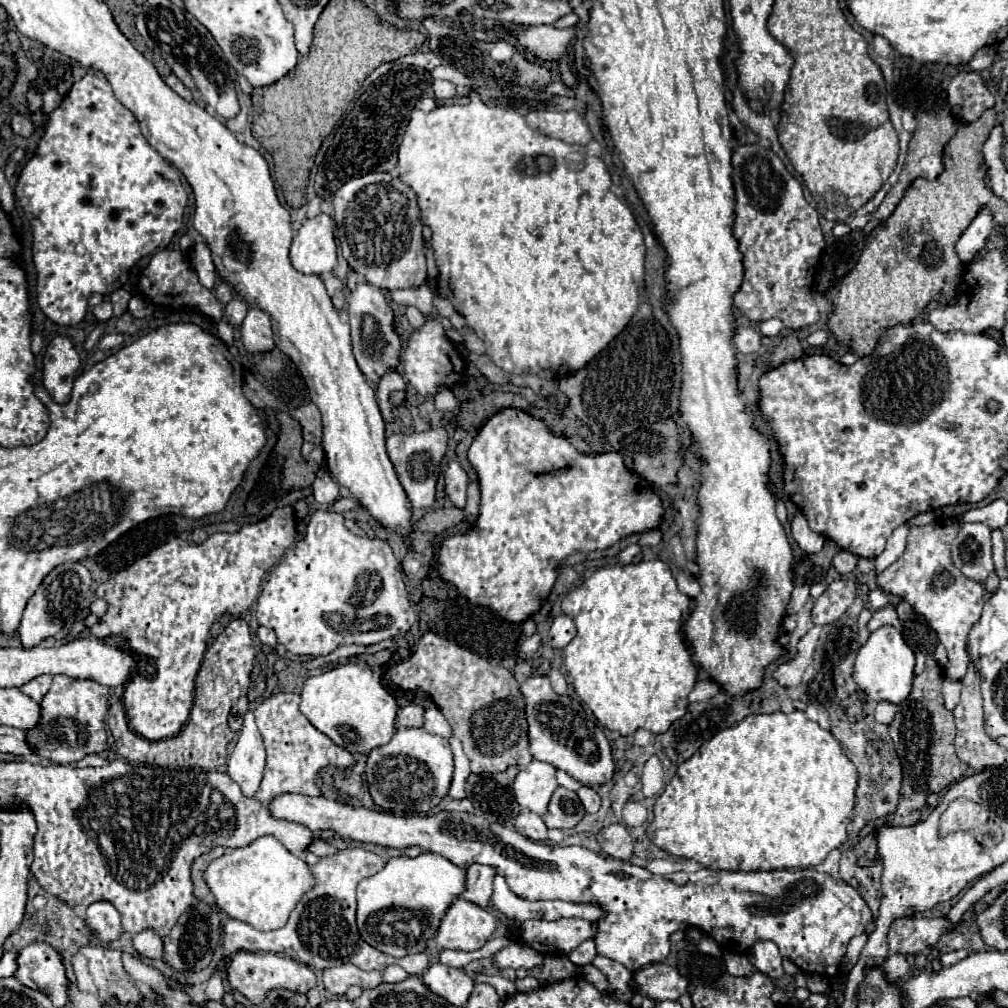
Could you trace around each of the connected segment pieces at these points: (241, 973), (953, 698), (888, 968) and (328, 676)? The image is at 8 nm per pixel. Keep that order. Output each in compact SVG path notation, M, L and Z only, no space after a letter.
M239 950L227 962L227 978L229 984L255 1006L263 1002L269 990L289 990L297 994L307 994L311 988L315 988L315 974L307 964L291 960L289 956L279 956L279 953Z
M961 680L943 682L943 698L945 698L945 706L949 710L953 710L959 704L959 692L961 692Z
M893 954L893 956L889 956L889 958L883 962L881 970L883 970L883 974L885 974L885 980L891 982L891 984L895 984L901 976L905 976L905 974L909 972L909 964L907 964L905 956Z
M349 662L311 676L301 692L301 714L335 744L347 752L369 754L395 734L395 698L373 678L373 672L360 662Z

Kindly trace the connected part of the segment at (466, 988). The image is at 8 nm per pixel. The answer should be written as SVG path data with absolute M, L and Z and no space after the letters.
M433 964L423 974L423 984L447 1002L455 1006L465 1006L469 994L473 992L475 980L463 968L449 968L443 964Z

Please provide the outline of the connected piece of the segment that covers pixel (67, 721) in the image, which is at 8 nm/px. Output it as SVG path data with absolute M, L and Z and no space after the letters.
M53 678L51 690L41 702L41 722L37 728L27 730L27 742L35 752L57 764L75 764L87 754L97 754L107 748L105 714L107 714L109 688L93 680Z

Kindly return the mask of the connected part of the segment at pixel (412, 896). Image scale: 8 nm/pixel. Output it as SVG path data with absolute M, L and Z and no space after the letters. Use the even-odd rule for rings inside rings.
M425 852L417 858L405 858L405 856L391 858L383 870L379 870L375 876L361 880L357 886L357 928L367 944L371 944L373 948L377 948L385 954L405 956L411 952L421 952L425 948L425 940L435 930L435 922L431 922L429 916L443 916L447 906L453 902L453 898L459 896L463 890L465 890L465 872L439 854ZM393 908L415 910L415 912L423 912L423 916L427 916L427 930L423 932L423 936L417 940L415 946L399 948L397 944L391 944L391 940L385 940L385 936L381 936L375 930L375 926L369 926L371 914L387 912ZM375 934L379 934L379 938L373 938Z

